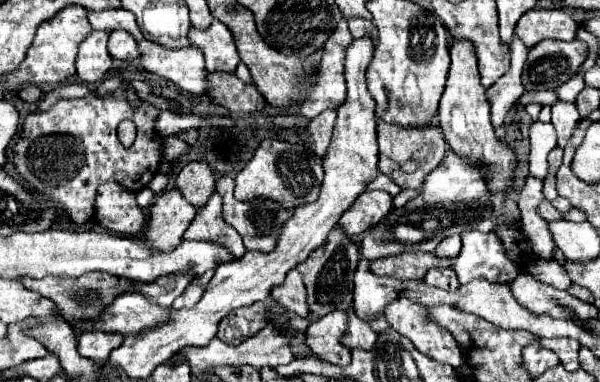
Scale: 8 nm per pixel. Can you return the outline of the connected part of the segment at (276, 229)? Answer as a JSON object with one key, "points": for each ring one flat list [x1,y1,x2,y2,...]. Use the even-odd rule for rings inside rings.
{"points":[[224,176,216,182,216,192,222,194,222,200,224,200,224,208,222,208,222,218,238,230,238,234,242,236,244,240,244,246,246,250,258,250,258,252,272,252,276,248,276,242,278,242,278,236,282,232,282,226,288,218,292,218,294,214,294,208,284,208,280,202,272,200,272,198,254,198,254,200,246,200,246,202,240,202,234,198,234,178,230,176]]}

